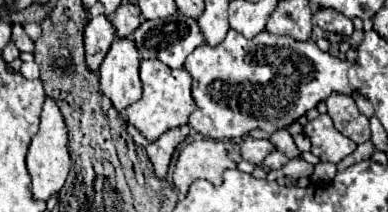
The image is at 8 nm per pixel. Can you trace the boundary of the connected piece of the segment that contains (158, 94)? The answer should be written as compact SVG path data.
M142 60L140 80L144 86L144 94L138 102L126 108L124 114L128 124L132 124L150 142L158 140L170 128L188 124L188 116L196 110L196 104L190 94L192 76L184 68L172 70L172 68L166 68L166 64L162 64L160 60Z

